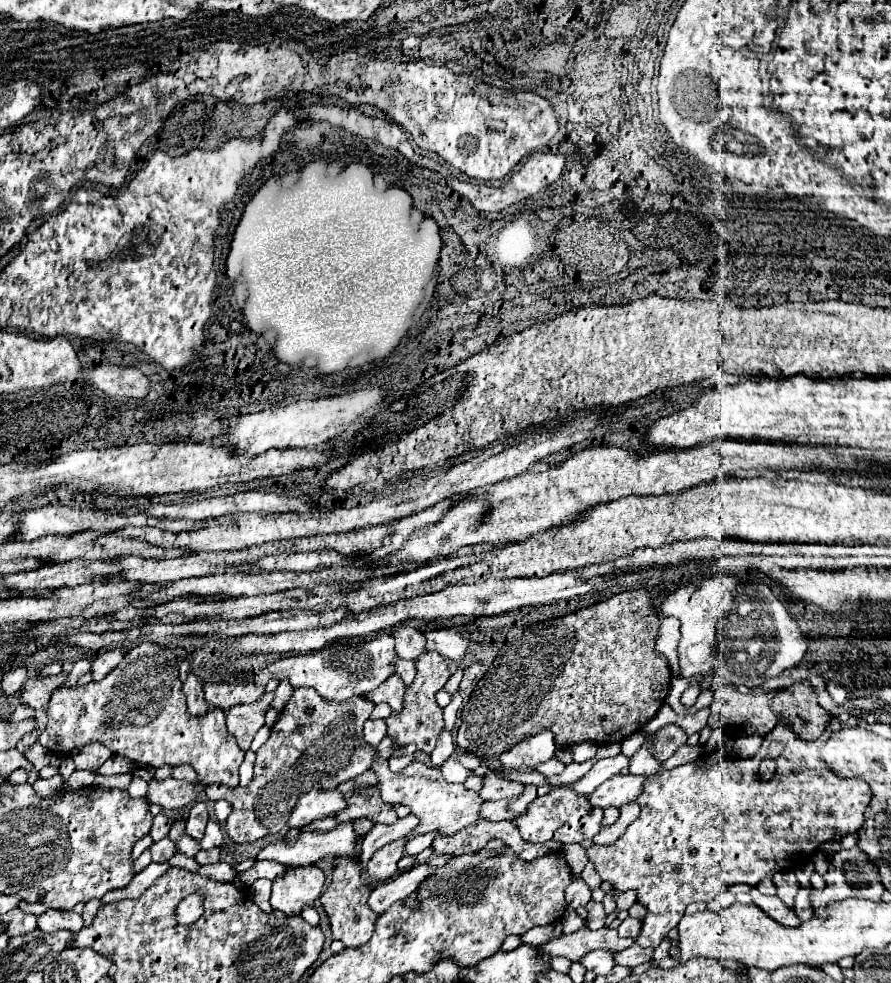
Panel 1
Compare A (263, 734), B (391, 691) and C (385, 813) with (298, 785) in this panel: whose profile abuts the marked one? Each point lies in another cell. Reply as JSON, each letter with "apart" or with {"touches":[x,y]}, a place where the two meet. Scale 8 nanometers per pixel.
{"A":{"touches":[266,741]},"B":{"touches":[369,700]},"C":{"touches":[354,777]}}

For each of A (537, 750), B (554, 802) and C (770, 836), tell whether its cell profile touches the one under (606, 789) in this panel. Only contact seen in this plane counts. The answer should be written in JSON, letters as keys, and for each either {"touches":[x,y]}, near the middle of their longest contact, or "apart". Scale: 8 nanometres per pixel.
{"A":"apart","B":{"touches":[593,804]},"C":{"touches":[642,783]}}

